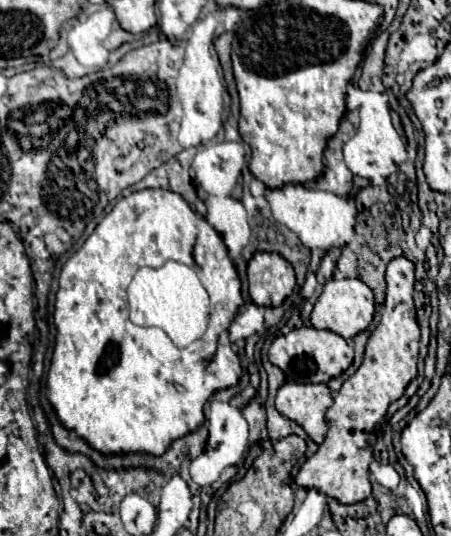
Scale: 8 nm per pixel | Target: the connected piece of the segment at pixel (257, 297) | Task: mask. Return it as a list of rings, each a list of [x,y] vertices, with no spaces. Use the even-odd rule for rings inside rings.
[[[258,252],[248,262],[248,292],[258,306],[280,306],[294,290],[294,268],[278,254]]]

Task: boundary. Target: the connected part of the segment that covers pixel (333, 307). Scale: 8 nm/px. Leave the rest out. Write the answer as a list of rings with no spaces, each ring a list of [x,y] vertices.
[[[330,280],[312,310],[312,326],[318,330],[332,330],[346,340],[352,340],[358,332],[366,330],[374,316],[374,294],[362,280]]]

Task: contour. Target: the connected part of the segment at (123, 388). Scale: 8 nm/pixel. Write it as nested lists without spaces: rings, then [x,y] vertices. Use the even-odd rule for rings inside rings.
[[[164,188],[140,190],[124,196],[94,228],[90,238],[74,252],[60,272],[60,288],[56,292],[54,326],[56,344],[48,370],[48,400],[56,410],[60,424],[84,438],[94,450],[104,456],[142,452],[160,456],[176,438],[184,438],[204,424],[206,400],[222,388],[236,386],[242,376],[238,358],[216,358],[218,340],[228,332],[230,320],[224,318],[224,308],[240,308],[245,302],[240,296],[240,278],[220,234],[202,218],[192,212],[186,200]],[[166,260],[176,260],[192,266],[210,294],[212,320],[206,334],[188,348],[177,348],[160,328],[136,326],[128,318],[126,288],[138,268],[158,268]]]

